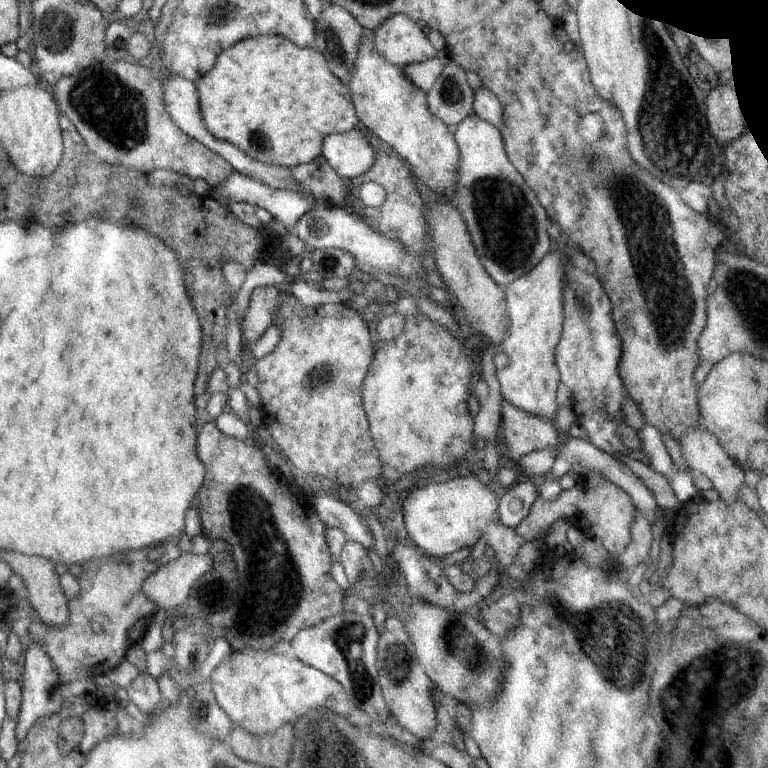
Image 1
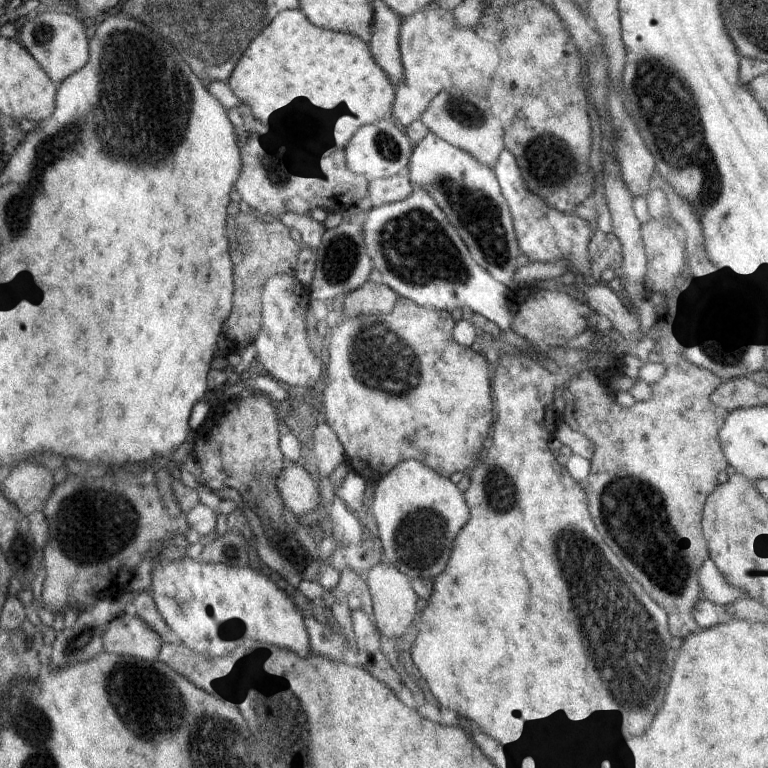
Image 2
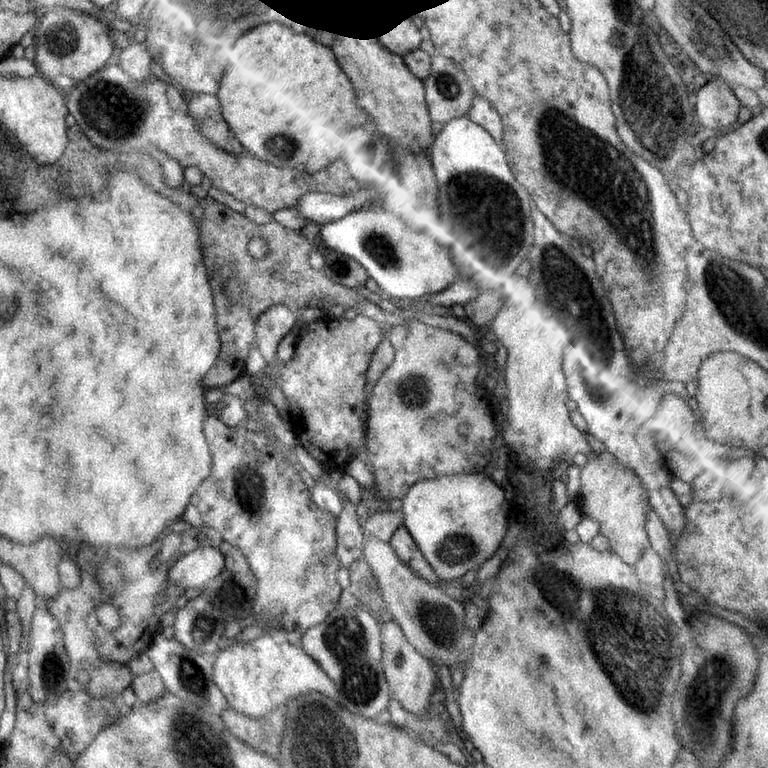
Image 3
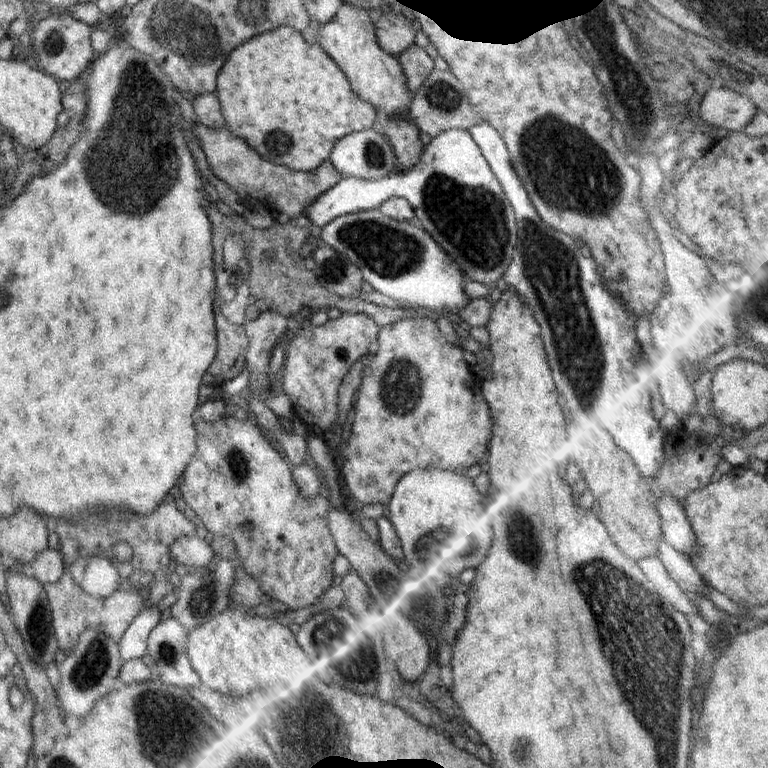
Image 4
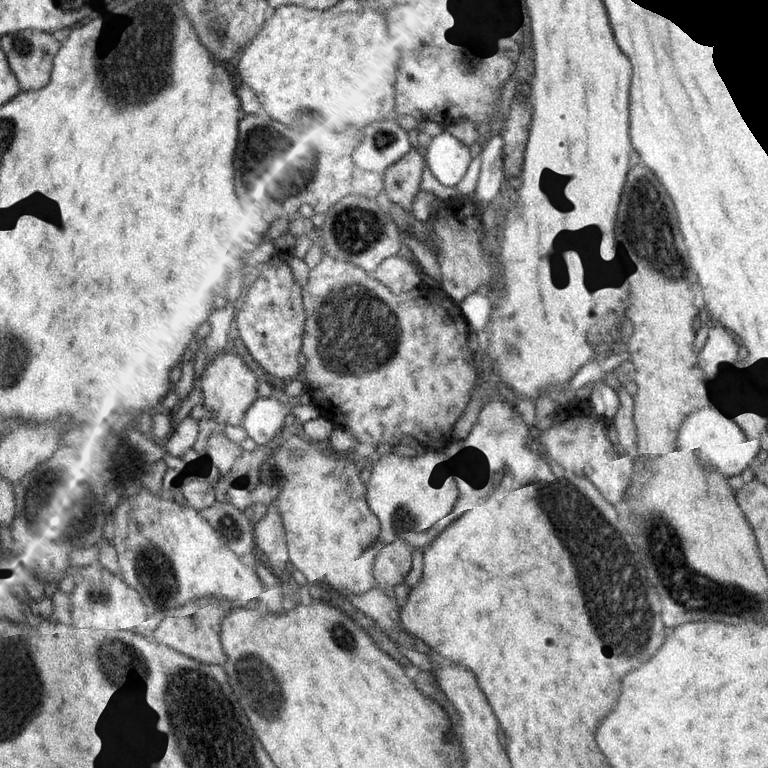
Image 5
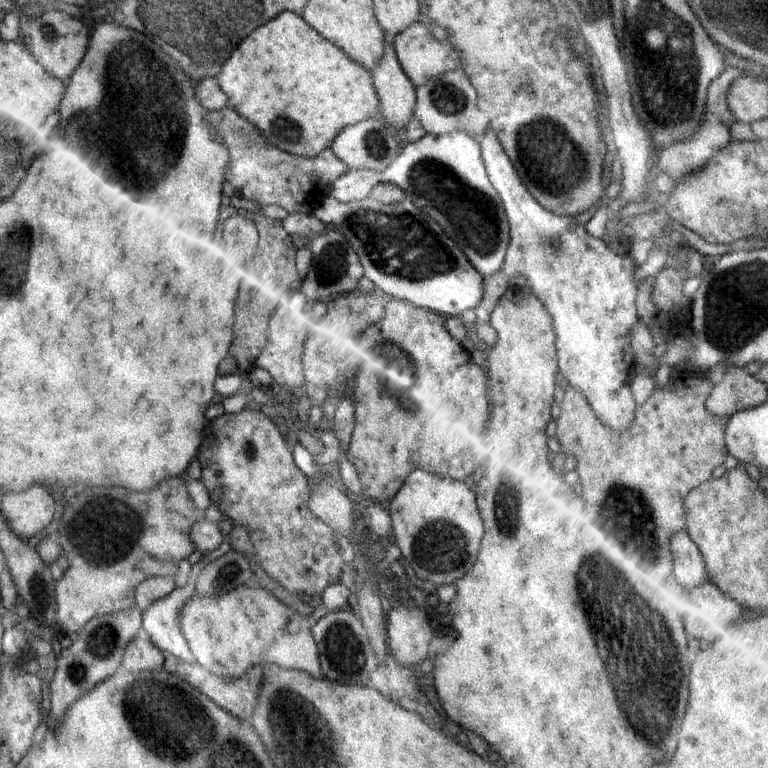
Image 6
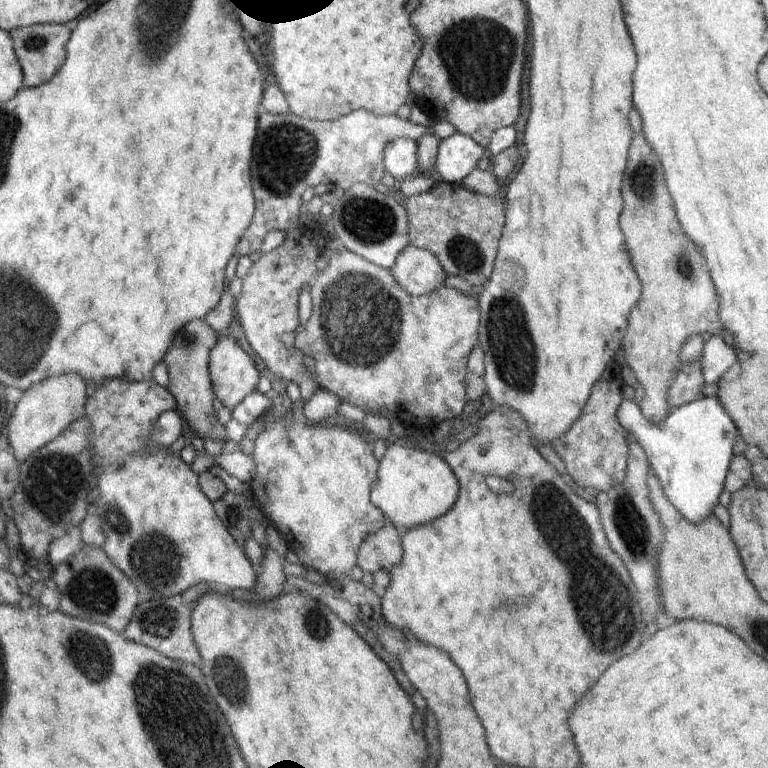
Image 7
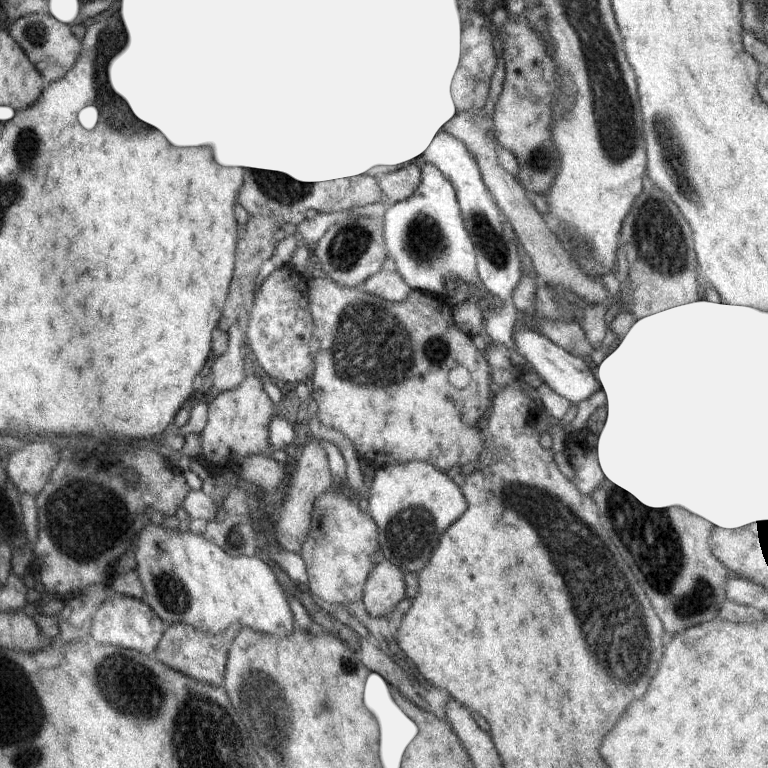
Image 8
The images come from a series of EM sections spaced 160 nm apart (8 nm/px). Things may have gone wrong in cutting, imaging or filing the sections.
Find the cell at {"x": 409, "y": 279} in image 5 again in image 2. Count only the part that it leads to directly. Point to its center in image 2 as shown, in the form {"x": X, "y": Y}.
{"x": 373, "y": 298}

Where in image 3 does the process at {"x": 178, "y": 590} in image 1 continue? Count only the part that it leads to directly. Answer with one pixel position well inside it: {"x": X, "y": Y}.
{"x": 192, "y": 572}

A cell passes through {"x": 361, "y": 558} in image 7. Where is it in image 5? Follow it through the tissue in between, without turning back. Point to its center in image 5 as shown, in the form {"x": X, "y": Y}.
{"x": 393, "y": 563}

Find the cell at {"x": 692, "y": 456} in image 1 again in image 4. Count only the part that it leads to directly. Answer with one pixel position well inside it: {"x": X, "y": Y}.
{"x": 677, "y": 395}

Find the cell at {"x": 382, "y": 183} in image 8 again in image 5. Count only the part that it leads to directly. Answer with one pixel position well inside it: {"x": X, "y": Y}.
{"x": 402, "y": 181}

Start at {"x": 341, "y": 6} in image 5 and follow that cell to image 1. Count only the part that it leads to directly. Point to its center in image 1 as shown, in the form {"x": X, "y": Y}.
{"x": 276, "y": 102}

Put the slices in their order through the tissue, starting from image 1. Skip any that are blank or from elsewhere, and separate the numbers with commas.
1, 3, 4, 6, 2, 8, 5, 7

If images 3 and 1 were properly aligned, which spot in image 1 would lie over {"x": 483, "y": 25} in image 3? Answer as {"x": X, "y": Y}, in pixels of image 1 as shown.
{"x": 488, "y": 29}

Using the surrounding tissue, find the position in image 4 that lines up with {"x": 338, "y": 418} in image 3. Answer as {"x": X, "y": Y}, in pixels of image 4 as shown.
{"x": 328, "y": 418}

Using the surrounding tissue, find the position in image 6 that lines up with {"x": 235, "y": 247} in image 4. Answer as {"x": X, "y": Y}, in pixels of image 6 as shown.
{"x": 233, "y": 240}

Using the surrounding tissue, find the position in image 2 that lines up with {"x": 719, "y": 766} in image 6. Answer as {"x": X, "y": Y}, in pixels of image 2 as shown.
{"x": 713, "y": 762}

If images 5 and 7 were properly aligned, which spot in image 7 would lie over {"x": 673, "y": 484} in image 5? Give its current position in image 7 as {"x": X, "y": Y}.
{"x": 661, "y": 491}

